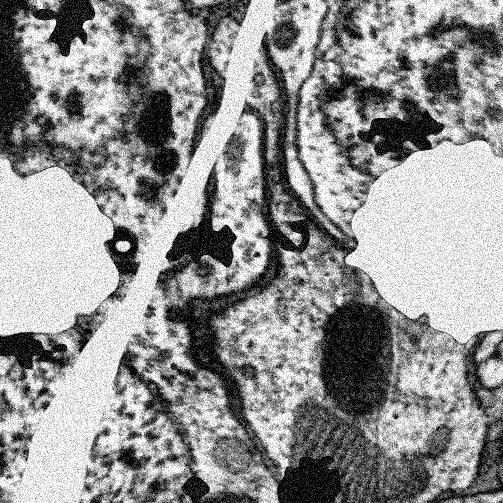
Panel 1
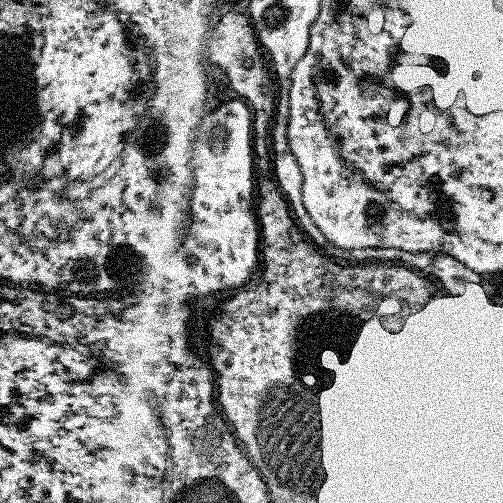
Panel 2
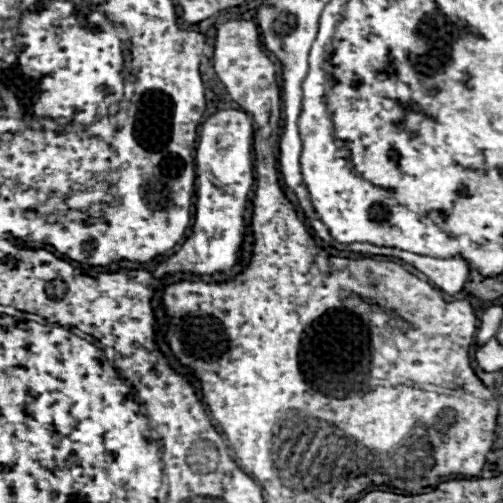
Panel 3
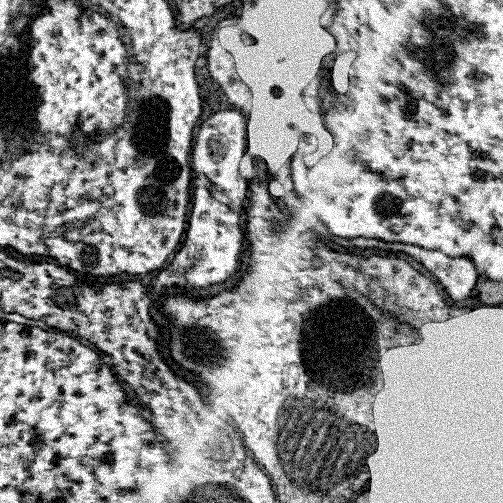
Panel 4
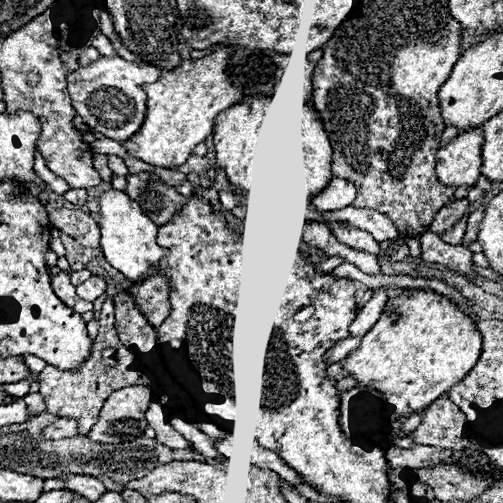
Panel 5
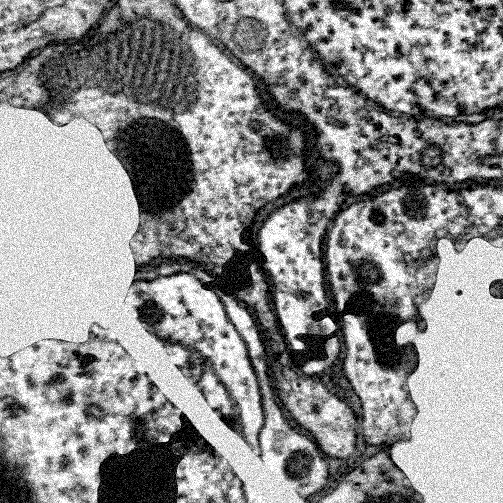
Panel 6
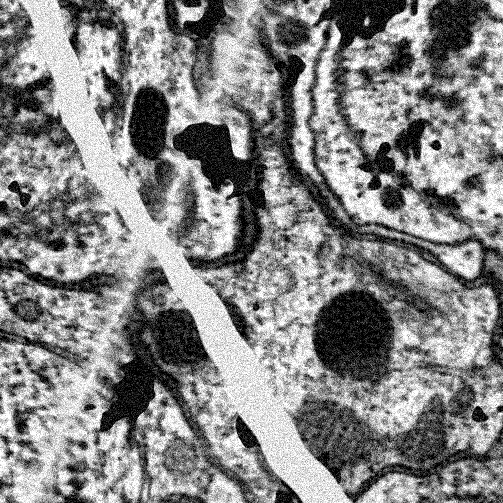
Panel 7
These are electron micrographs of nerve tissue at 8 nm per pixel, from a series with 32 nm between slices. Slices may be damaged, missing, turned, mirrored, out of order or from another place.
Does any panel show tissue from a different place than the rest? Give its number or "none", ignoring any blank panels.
5

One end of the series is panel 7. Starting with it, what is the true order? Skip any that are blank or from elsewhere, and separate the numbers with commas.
7, 3, 4, 6, 1, 2

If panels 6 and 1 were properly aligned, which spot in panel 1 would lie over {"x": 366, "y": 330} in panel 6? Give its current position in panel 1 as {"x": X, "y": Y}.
{"x": 170, "y": 131}

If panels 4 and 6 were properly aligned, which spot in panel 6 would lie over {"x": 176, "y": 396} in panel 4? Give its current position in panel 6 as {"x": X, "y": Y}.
{"x": 297, "y": 85}

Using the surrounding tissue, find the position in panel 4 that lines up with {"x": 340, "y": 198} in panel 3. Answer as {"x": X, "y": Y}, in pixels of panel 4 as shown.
{"x": 340, "y": 189}

